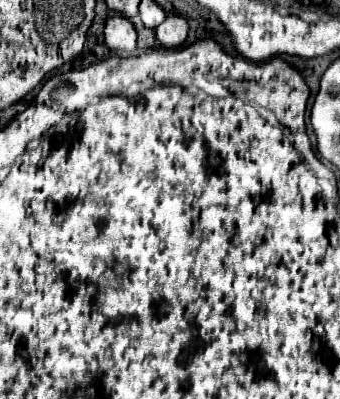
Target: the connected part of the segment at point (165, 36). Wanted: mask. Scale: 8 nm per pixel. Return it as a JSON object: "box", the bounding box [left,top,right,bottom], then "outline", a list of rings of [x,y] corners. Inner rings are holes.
{"box":[155,17,189,49],"outline":[[[167,17],[155,31],[157,31],[157,39],[163,47],[175,49],[187,39],[189,25],[183,17]]]}

